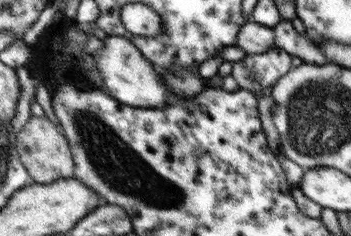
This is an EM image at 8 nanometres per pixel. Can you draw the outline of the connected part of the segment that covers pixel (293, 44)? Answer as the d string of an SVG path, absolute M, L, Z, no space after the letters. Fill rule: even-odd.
M288 19L282 20L273 27L275 31L275 48L283 49L292 57L298 57L307 64L331 64L332 60L313 43L305 34L301 35Z

